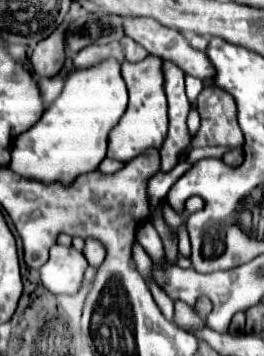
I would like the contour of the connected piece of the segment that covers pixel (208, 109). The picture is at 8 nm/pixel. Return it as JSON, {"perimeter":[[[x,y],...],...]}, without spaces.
{"perimeter":[[[212,85],[204,87],[198,95],[200,129],[192,137],[192,147],[230,145],[240,147],[244,135],[236,117],[236,101],[224,89]]]}

